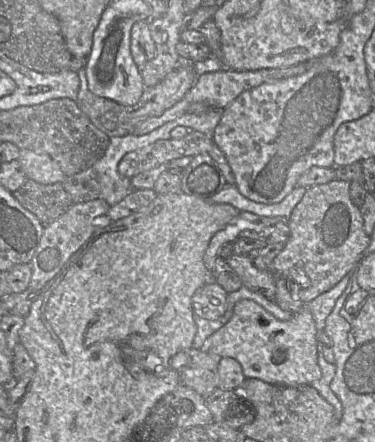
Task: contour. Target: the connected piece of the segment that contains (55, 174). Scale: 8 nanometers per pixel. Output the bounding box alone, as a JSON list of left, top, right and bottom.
[17,149,66,184]

